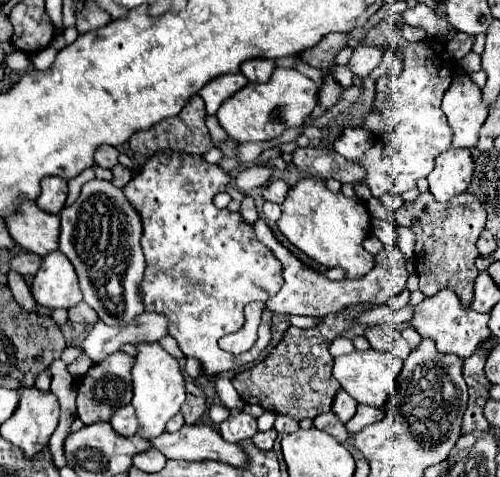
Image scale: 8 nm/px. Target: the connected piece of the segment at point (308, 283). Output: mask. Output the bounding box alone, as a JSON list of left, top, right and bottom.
[255,219,409,317]

